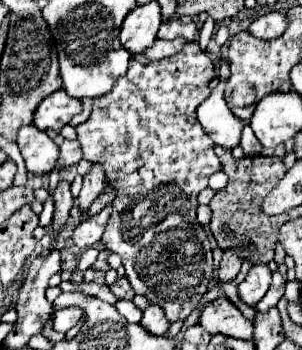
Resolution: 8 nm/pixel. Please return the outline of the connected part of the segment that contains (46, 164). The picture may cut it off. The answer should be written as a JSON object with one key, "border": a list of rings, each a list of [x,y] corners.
{"border":[[[26,125],[18,133],[18,147],[26,161],[26,169],[34,175],[46,175],[58,161],[58,145],[38,127]]]}

